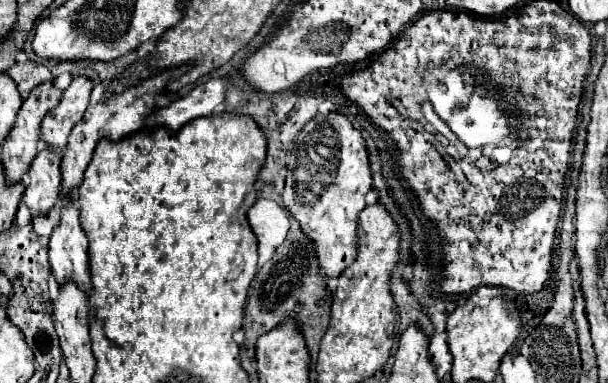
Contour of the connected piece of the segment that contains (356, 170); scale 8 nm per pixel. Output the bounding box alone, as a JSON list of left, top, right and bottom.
[282,111,372,277]

